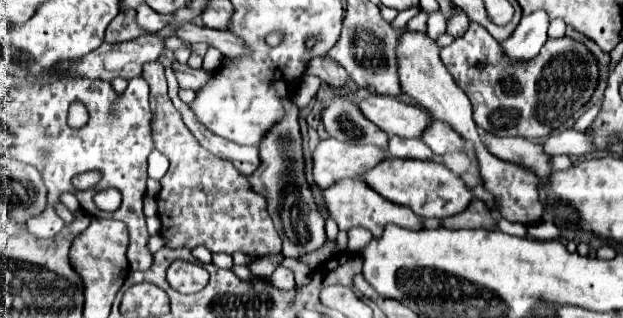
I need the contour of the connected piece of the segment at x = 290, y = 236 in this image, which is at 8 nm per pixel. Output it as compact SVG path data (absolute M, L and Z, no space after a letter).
M284 100L286 116L280 124L276 124L268 134L266 140L260 144L260 170L248 176L252 188L266 196L268 200L268 214L274 220L274 226L284 242L282 254L300 258L306 256L326 242L324 234L324 218L320 216L308 182L304 178L304 158L302 158L302 136L298 126L298 108L294 102Z

